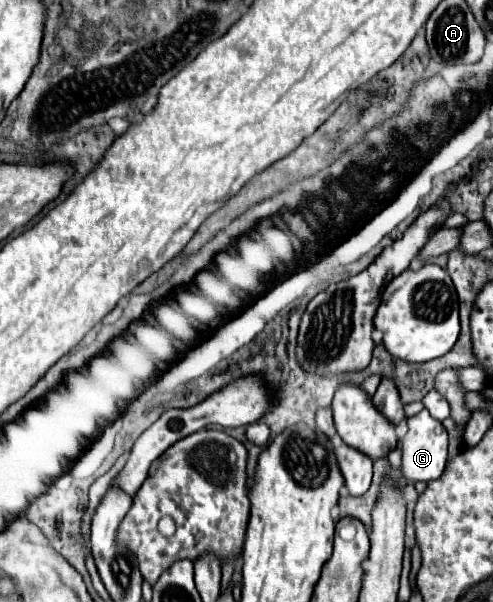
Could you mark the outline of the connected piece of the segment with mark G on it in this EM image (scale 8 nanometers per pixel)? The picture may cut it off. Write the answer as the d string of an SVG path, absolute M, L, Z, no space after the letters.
M426 409L408 419L408 431L400 437L398 445L402 451L402 475L408 481L432 481L444 473L444 465L448 459L448 433L440 421L430 417Z

